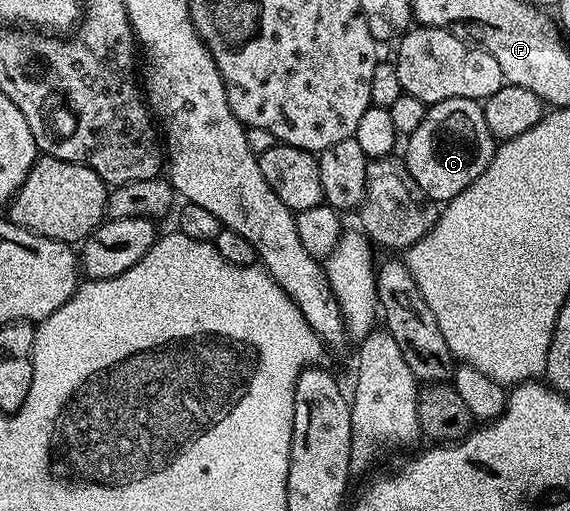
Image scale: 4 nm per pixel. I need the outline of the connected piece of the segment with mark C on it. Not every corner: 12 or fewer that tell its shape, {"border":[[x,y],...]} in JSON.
{"border":[[442,99],[402,160],[430,200],[450,202],[498,144],[483,104]]}

